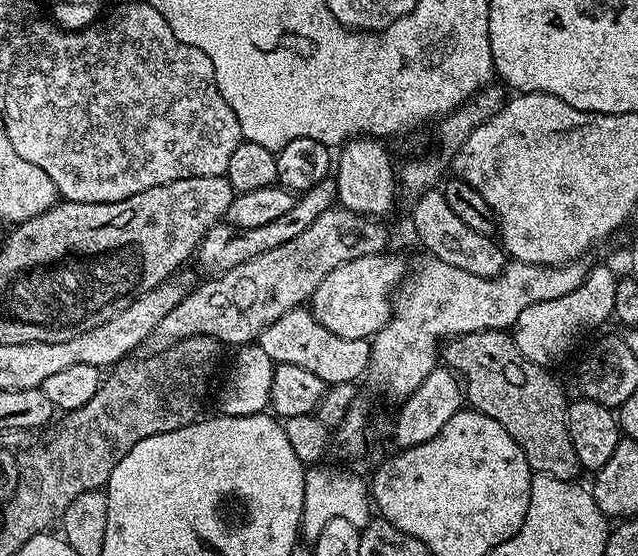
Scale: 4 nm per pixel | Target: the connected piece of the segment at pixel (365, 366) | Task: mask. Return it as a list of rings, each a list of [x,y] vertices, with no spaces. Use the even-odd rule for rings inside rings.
[[[297,308],[278,316],[274,324],[270,324],[261,332],[258,344],[266,356],[270,356],[273,364],[295,364],[298,368],[306,368],[306,372],[314,372],[318,380],[325,384],[337,386],[343,382],[355,383],[369,369],[372,361],[372,344],[369,339],[346,340],[342,336],[334,336],[330,328],[322,328],[318,320],[314,320],[311,309]]]

